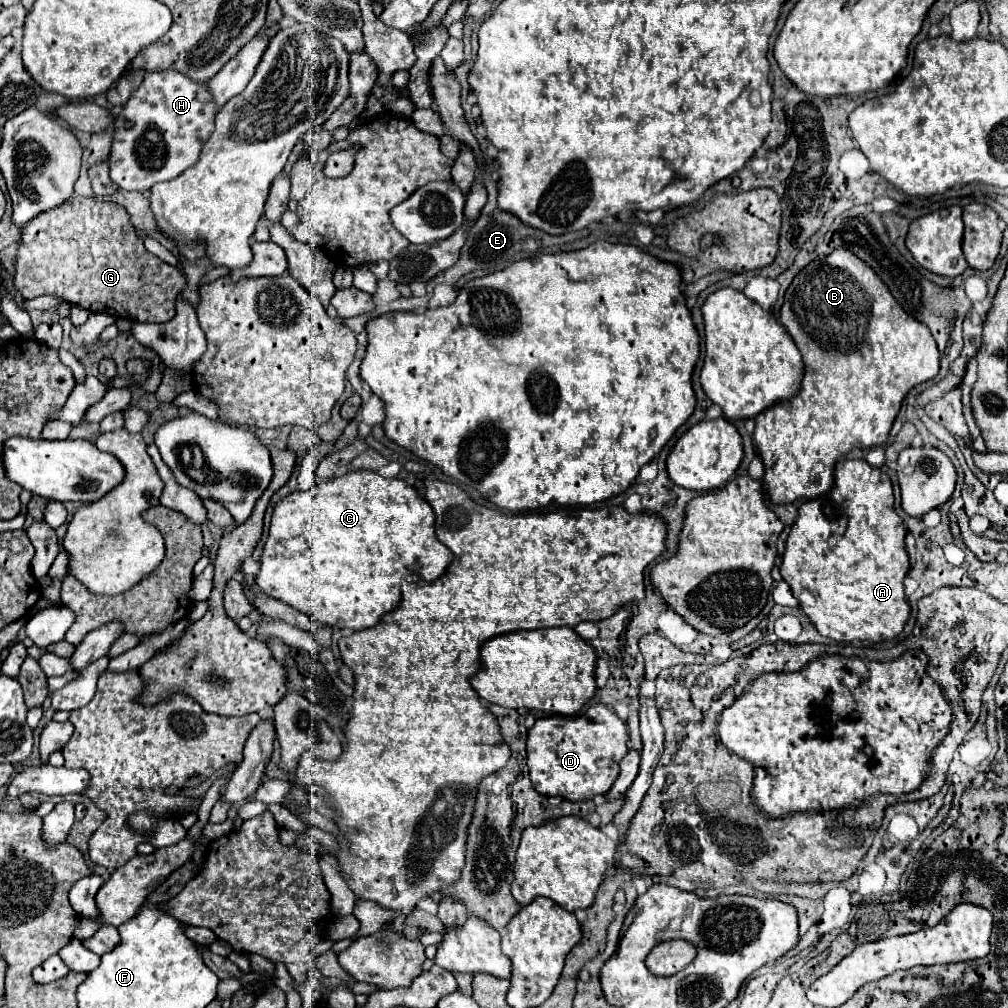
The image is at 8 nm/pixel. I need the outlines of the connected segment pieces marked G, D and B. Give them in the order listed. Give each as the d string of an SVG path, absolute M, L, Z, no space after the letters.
M72 196L64 206L32 218L24 226L22 244L16 254L14 288L24 300L40 294L54 294L90 312L114 312L116 318L130 318L136 322L168 322L174 316L176 296L184 286L186 276L178 268L166 264L144 248L144 240L132 228L124 208L94 198Z
M596 704L596 706L590 706L584 714L580 716L546 716L546 718L538 718L534 728L528 730L528 768L530 768L530 780L534 784L534 788L544 794L544 796L560 796L560 798L566 798L566 800L588 800L588 798L594 798L598 794L606 794L610 790L610 786L614 784L620 768L618 768L618 762L628 754L628 728L626 724L614 714L614 710L606 704Z
M844 248L834 250L832 254L824 256L822 260L814 260L802 272L798 272L798 276L792 280L790 288L786 290L784 304L780 308L780 322L784 324L788 334L794 338L794 342L796 342L796 346L798 346L798 350L800 350L800 354L804 358L806 374L804 374L802 390L800 390L798 398L794 396L792 400L780 402L780 404L772 406L770 410L764 410L762 414L758 414L754 418L756 428L752 432L752 442L754 442L756 454L762 458L762 464L764 464L764 484L766 484L770 502L772 504L794 504L794 502L806 502L806 500L820 498L822 494L832 490L836 462L842 460L854 448L868 450L868 448L878 448L878 446L886 444L890 428L892 428L892 422L894 422L894 418L896 418L896 414L898 414L898 410L902 406L902 400L906 398L906 394L914 386L918 386L918 384L922 384L926 380L932 380L938 374L940 354L938 354L938 348L936 348L936 342L934 342L930 330L926 330L924 324L920 324L910 314L906 314L902 310L902 306L898 302L894 302L894 296L888 292L888 288L882 284L882 280L874 274L874 270L870 266L866 266L862 260L858 260L854 254L850 254L848 250L844 250Z

